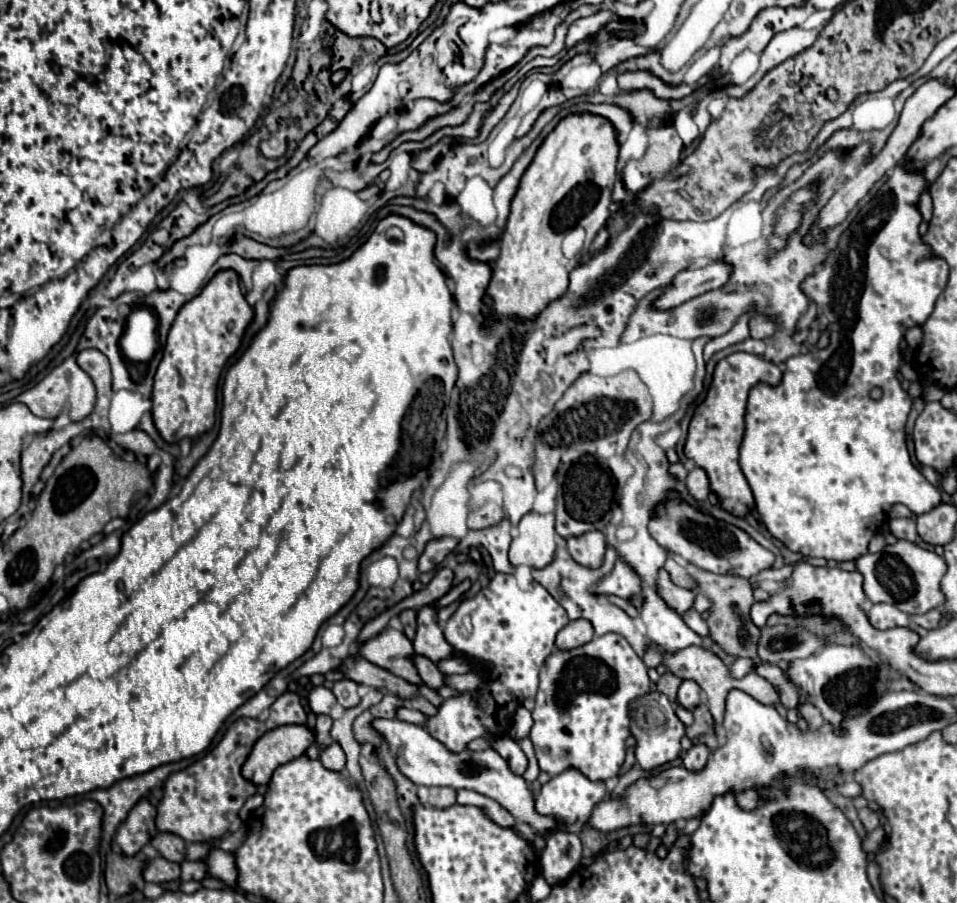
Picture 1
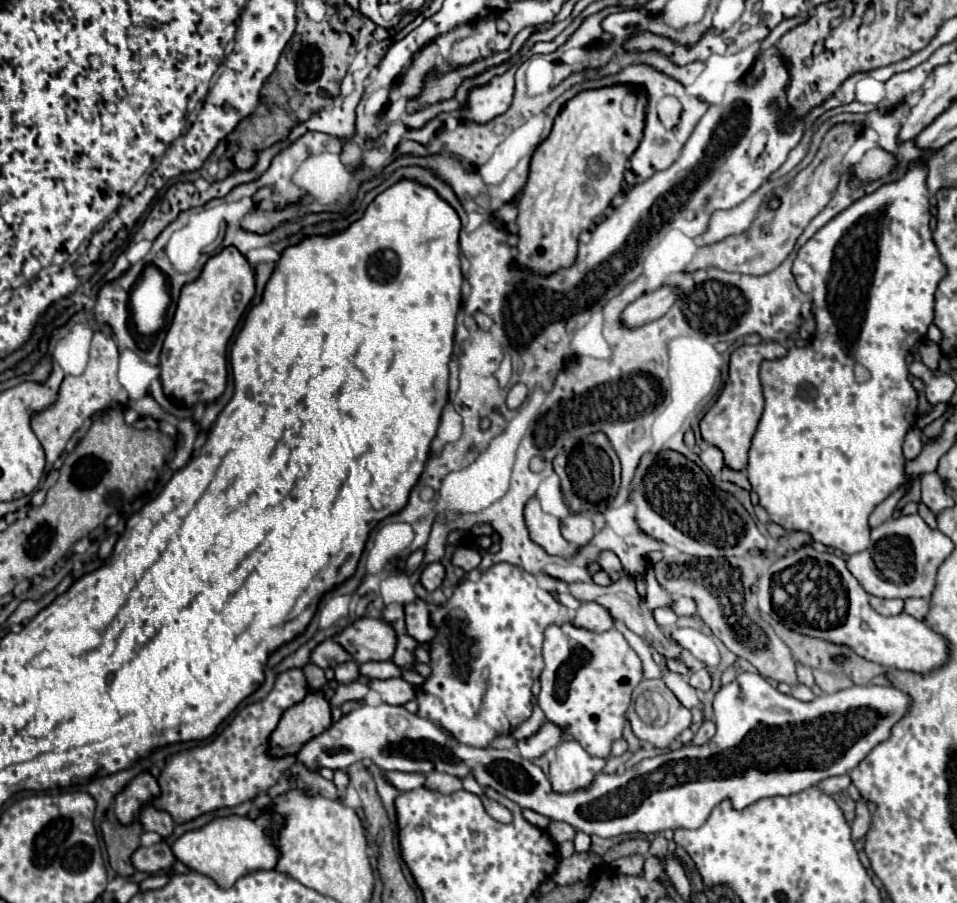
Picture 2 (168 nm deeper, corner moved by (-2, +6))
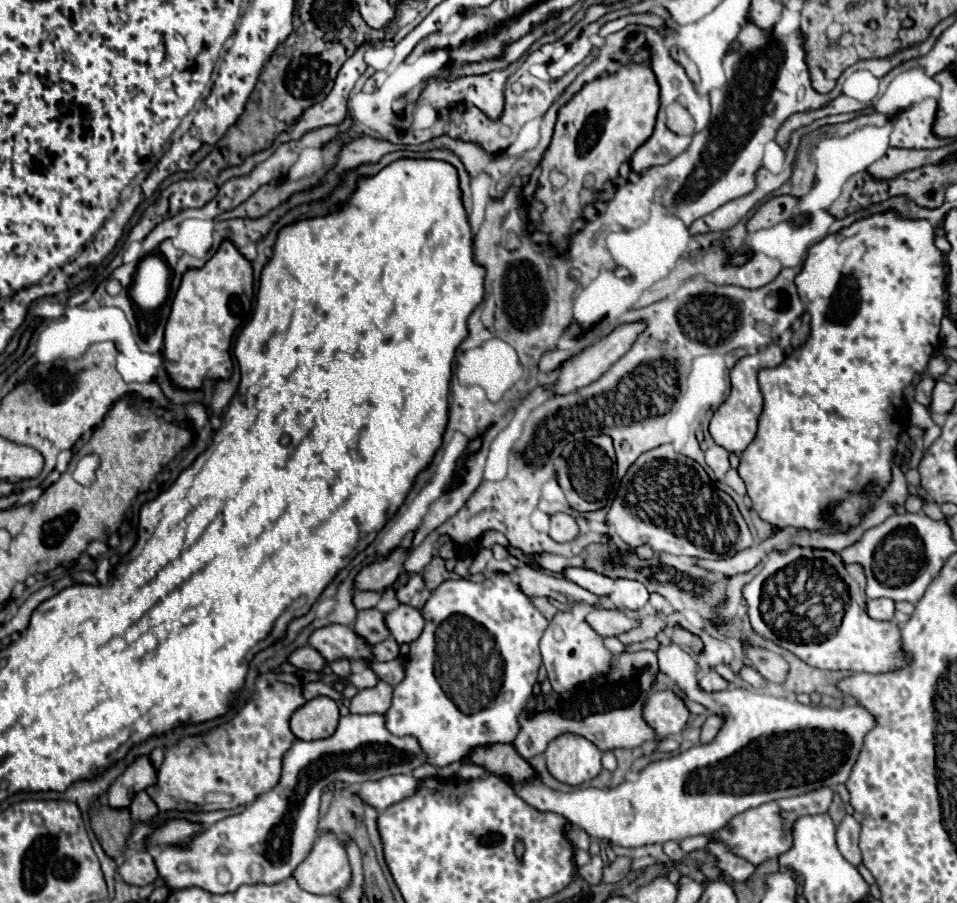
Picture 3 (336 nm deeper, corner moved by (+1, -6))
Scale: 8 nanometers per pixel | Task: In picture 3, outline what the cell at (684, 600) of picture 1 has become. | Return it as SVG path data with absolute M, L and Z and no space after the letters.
M520 567L514 569L514 573L520 579L520 589L528 595L528 597L550 597L556 599L560 603L568 603L568 605L598 605L598 597L592 595L590 591L578 587L576 583L568 581L568 579L560 579L560 577L552 577L546 573L540 573L532 567Z

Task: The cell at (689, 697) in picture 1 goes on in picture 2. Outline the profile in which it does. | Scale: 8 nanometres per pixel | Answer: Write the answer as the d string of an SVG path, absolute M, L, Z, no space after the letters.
M699 669L699 671L695 671L695 673L691 675L689 683L691 683L695 689L699 689L699 691L709 691L709 687L711 687L711 673L709 673L707 669Z

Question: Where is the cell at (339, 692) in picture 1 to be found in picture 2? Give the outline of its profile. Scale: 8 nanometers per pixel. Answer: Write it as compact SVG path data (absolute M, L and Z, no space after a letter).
M345 661L335 667L335 679L339 683L351 683L359 677L359 665L355 661Z

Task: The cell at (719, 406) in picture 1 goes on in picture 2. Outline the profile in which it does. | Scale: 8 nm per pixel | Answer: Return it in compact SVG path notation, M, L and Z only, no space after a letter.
M765 341L759 345L741 345L731 353L729 361L729 379L715 401L715 405L709 409L709 413L701 421L701 435L705 441L719 447L725 455L725 465L731 469L745 469L747 465L747 451L751 447L753 433L757 429L757 423L763 413L763 393L759 383L759 365L765 359L779 359L787 353L787 349L777 341Z

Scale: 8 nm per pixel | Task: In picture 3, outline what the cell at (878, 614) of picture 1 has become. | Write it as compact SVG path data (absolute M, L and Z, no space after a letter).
M870 599L868 615L876 621L894 621L894 601L892 599Z

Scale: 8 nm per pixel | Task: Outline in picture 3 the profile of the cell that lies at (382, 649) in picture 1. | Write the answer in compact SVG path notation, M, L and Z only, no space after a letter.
M328 625L322 629L316 629L310 635L310 645L322 653L322 657L332 663L338 659L348 659L348 661L368 661L372 663L372 647L356 635L350 627L344 625Z

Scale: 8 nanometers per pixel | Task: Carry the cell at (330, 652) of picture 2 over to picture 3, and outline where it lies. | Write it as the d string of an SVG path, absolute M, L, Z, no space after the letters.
M314 647L296 649L296 651L288 657L288 661L290 661L296 669L300 669L300 671L316 671L316 673L320 673L320 671L328 665L326 659L324 659Z

